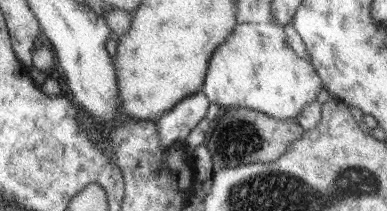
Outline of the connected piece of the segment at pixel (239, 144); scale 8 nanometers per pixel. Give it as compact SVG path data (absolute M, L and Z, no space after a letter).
M248 108L225 109L213 122L208 133L207 147L214 169L242 164L268 163L278 159L288 146L302 137L304 129L296 119L280 120Z

